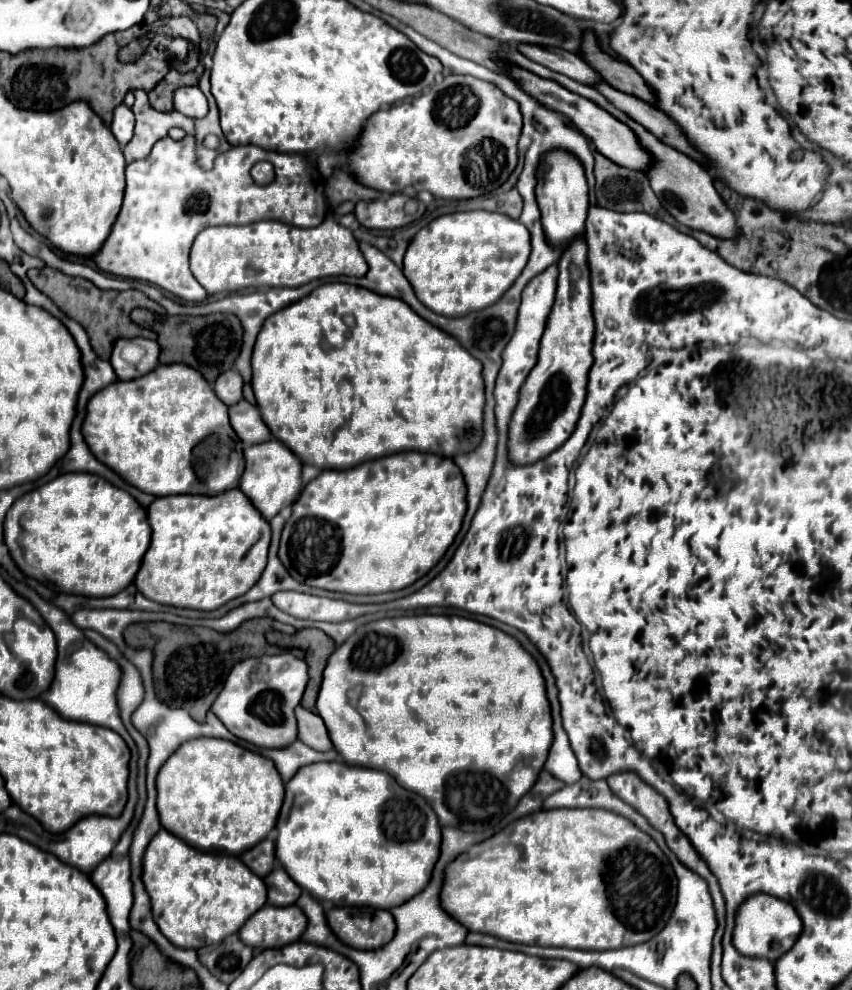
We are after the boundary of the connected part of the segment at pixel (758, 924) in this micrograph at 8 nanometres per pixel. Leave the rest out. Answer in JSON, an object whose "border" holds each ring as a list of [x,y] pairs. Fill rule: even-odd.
{"border":[[[754,893],[736,909],[732,945],[744,953],[746,957],[764,957],[768,961],[776,961],[782,953],[786,953],[802,931],[802,921],[792,905],[782,899],[776,899],[768,893]]]}

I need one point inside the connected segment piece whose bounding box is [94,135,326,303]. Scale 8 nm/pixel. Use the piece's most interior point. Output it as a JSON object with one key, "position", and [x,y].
{"position":[169,199]}

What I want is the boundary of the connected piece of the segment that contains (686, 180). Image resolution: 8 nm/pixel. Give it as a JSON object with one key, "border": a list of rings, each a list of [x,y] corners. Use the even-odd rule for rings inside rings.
{"border":[[[502,43],[502,45],[508,49],[510,59],[516,61],[518,65],[522,65],[524,69],[536,73],[538,77],[552,79],[552,81],[556,81],[558,85],[562,85],[564,89],[568,89],[568,91],[572,91],[572,93],[576,93],[576,95],[580,95],[580,97],[590,99],[592,103],[600,105],[604,111],[608,111],[610,115],[614,115],[618,121],[628,123],[628,127],[630,127],[632,131],[636,131],[636,135],[640,137],[640,143],[642,143],[642,145],[654,155],[654,159],[656,159],[654,167],[646,173],[648,179],[650,179],[650,187],[654,189],[654,193],[656,193],[656,197],[660,199],[660,203],[664,205],[664,209],[666,209],[678,223],[682,223],[682,225],[686,225],[686,227],[690,227],[690,229],[704,231],[704,233],[708,233],[708,235],[720,237],[720,239],[736,239],[736,237],[740,235],[738,225],[736,225],[736,213],[724,203],[724,199],[722,199],[722,197],[718,195],[718,191],[714,189],[712,175],[708,173],[706,167],[702,167],[700,163],[696,163],[696,161],[690,159],[688,155],[680,153],[678,149],[674,149],[674,147],[670,147],[670,145],[664,145],[656,135],[648,133],[648,129],[644,129],[640,123],[632,121],[626,113],[622,113],[620,109],[616,109],[598,89],[588,87],[588,85],[580,85],[578,81],[572,81],[570,77],[564,77],[564,75],[556,73],[556,71],[550,71],[550,69],[546,69],[546,67],[542,67],[542,65],[530,61],[530,59],[526,59],[522,53],[518,53],[516,49],[512,49],[510,45],[506,45],[506,43]]]}

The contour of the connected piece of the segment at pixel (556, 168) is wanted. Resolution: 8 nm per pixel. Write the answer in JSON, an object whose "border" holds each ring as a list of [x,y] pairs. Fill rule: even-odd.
{"border":[[[566,151],[548,153],[544,161],[544,177],[540,177],[540,183],[536,187],[536,197],[542,211],[542,227],[552,247],[562,249],[568,241],[572,241],[572,237],[576,237],[576,233],[584,233],[584,223],[590,207],[588,185],[584,169],[574,155]]]}

